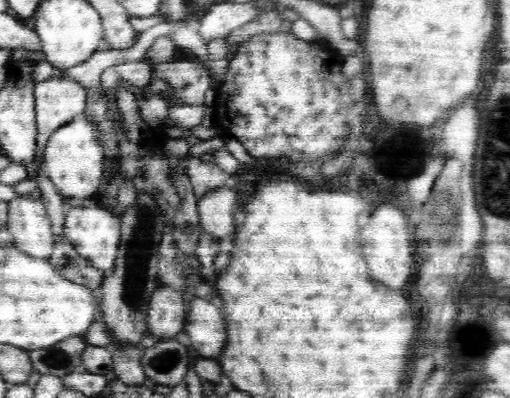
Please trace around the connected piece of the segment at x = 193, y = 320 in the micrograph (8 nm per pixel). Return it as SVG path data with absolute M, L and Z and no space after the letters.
M201 298L193 300L190 305L184 322L187 341L200 358L217 360L215 352L219 352L225 344L225 324L221 320L221 312Z

